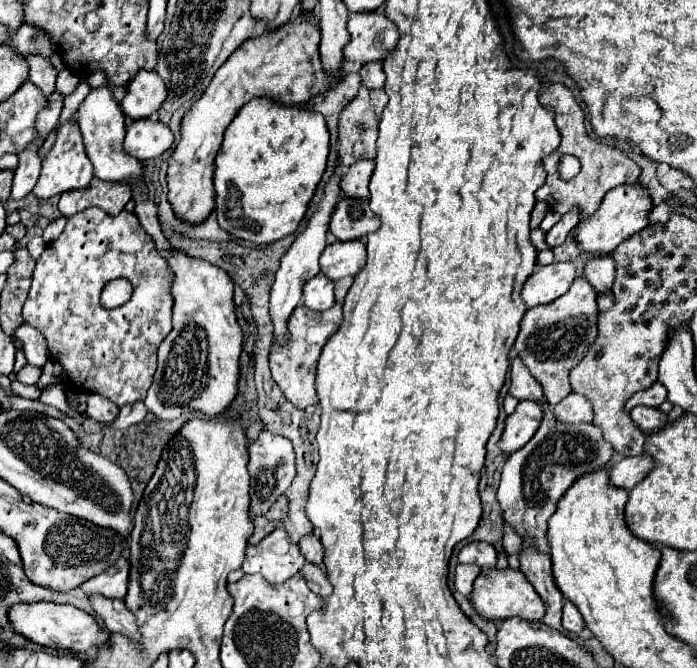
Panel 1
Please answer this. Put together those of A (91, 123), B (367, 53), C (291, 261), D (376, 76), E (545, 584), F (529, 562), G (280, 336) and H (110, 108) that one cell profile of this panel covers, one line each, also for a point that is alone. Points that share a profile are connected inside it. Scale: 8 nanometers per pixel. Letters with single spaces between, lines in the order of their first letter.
A H
B
C G
D
E F

